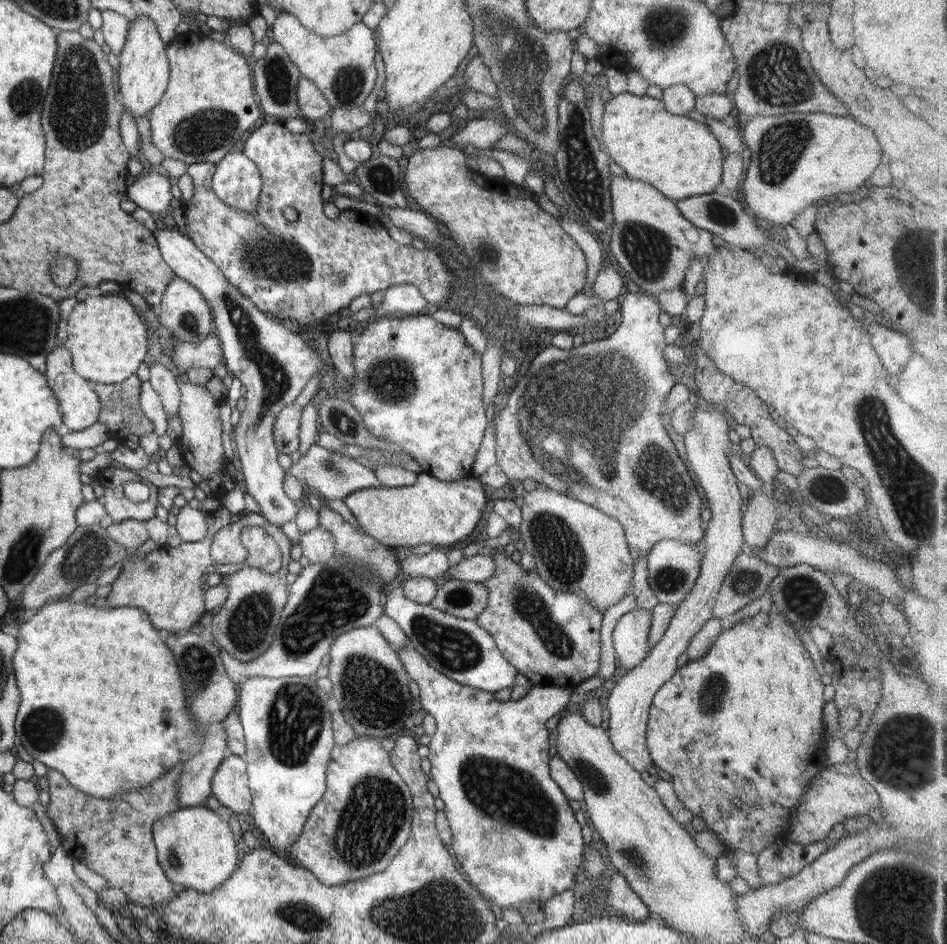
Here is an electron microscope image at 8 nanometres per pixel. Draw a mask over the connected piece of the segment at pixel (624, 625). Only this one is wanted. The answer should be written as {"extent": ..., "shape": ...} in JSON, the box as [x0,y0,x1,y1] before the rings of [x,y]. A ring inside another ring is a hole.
{"extent":[612,608,651,672],"shape":[[[635,608],[619,618],[612,633],[612,647],[622,672],[631,670],[647,656],[651,610]]]}

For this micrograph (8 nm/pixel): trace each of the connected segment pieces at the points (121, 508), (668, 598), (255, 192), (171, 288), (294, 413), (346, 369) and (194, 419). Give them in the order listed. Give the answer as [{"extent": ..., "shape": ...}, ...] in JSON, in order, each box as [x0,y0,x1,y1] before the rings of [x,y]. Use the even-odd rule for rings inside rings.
[{"extent":[96,467,159,523],"shape":[[[107,467],[97,474],[97,480],[104,489],[104,494],[96,499],[106,511],[107,517],[113,523],[123,520],[147,521],[154,518],[156,507],[159,504],[157,488],[148,481],[141,480],[133,471],[121,470],[116,467]],[[141,481],[149,490],[149,500],[146,502],[133,503],[124,496],[123,486],[127,482]]]},{"extent":[646,539,700,604],"shape":[[[663,539],[656,542],[646,555],[647,584],[659,603],[679,604],[697,580],[700,562],[696,544],[683,544],[677,540]]]},{"extent":[211,151,261,212],"shape":[[[232,151],[214,166],[211,190],[215,196],[231,208],[251,212],[261,192],[261,177],[255,163],[243,152]]]},{"extent":[157,275,212,343],"shape":[[[175,275],[166,285],[157,317],[179,341],[197,343],[211,333],[212,314],[205,299]]]},{"extent":[271,402,303,455],"shape":[[[291,402],[291,404],[283,406],[279,410],[279,414],[275,416],[271,435],[273,435],[273,442],[277,452],[287,455],[291,454],[291,452],[297,452],[301,409],[303,408],[296,407]]]},{"extent":[327,328,353,382],"shape":[[[337,328],[328,336],[327,350],[332,362],[333,370],[341,374],[343,382],[351,382],[353,378],[352,341],[349,332]]]},{"extent":[175,373,226,500],"shape":[[[185,373],[175,377],[177,388],[179,389],[179,410],[178,417],[181,421],[181,435],[175,442],[180,452],[184,464],[193,470],[195,474],[201,476],[202,482],[211,489],[213,497],[219,500],[226,494],[221,486],[222,482],[215,473],[219,469],[224,469],[221,460],[223,449],[221,447],[221,421],[219,419],[218,401],[205,389],[205,385],[195,385],[188,380]]]}]

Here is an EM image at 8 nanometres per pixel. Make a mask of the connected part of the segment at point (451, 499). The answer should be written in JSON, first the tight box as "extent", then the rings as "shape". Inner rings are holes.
{"extent":[344,472,485,548],"shape":[[[423,472],[414,484],[398,488],[365,488],[351,492],[344,500],[359,527],[385,547],[414,548],[430,544],[452,547],[476,527],[485,508],[482,485],[474,476],[442,482]]]}

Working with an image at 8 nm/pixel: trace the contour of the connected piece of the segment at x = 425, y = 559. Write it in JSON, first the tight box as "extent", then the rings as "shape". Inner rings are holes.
{"extent":[399,549,449,583],"shape":[[[436,549],[423,555],[409,554],[407,558],[400,560],[399,562],[401,570],[403,570],[407,576],[410,576],[411,578],[417,576],[431,578],[438,583],[444,580],[445,570],[449,568],[445,554]]]}

